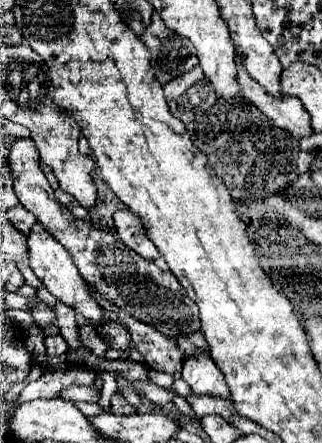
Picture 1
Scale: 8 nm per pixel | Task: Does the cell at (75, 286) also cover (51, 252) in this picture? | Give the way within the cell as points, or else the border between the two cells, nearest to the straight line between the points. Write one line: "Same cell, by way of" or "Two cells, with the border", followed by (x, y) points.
Same cell, by way of (55, 267)

